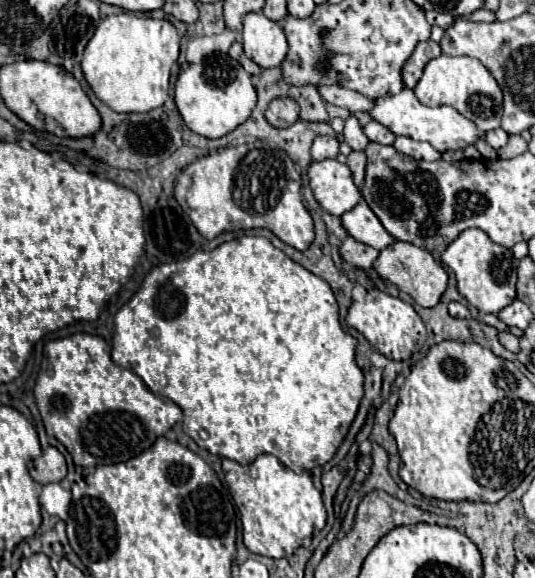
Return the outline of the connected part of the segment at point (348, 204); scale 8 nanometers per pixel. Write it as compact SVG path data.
M338 160L312 162L308 168L308 180L318 204L334 216L352 210L362 198L360 190L354 186L350 168Z

